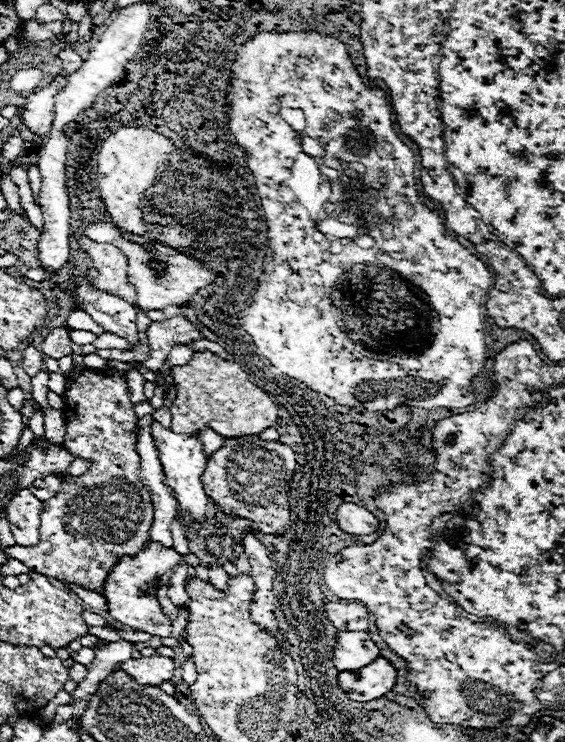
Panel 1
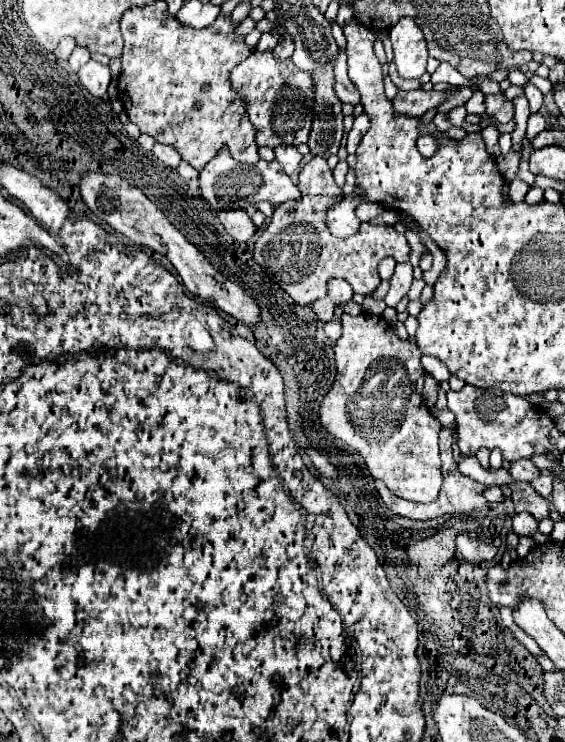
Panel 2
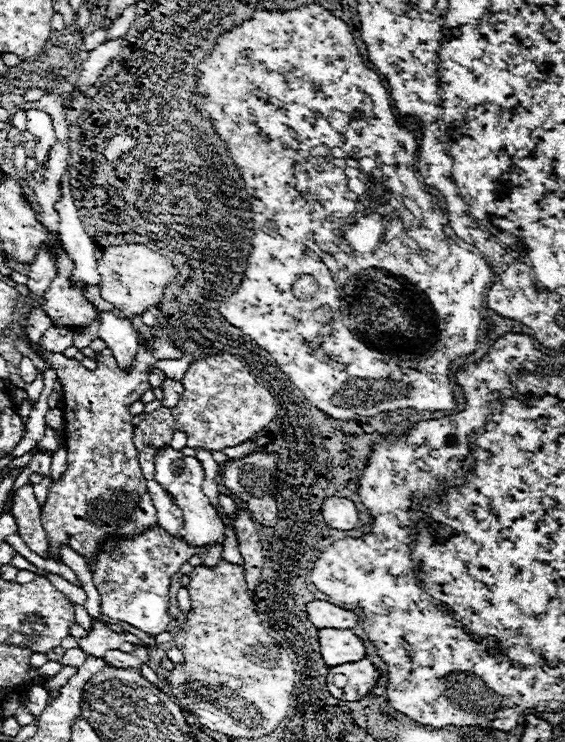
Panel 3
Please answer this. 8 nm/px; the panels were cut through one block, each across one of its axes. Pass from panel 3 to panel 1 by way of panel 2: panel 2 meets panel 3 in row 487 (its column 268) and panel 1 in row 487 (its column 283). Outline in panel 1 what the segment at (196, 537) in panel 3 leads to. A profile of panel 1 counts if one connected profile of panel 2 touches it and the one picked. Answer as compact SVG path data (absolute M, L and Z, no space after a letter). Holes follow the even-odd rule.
M152 424L152 438L154 446L158 450L158 458L164 470L164 484L168 484L174 490L174 498L178 506L198 524L206 522L206 504L208 496L202 488L202 472L206 468L206 454L202 450L200 436L184 436L174 434L172 430L164 430L160 424Z

